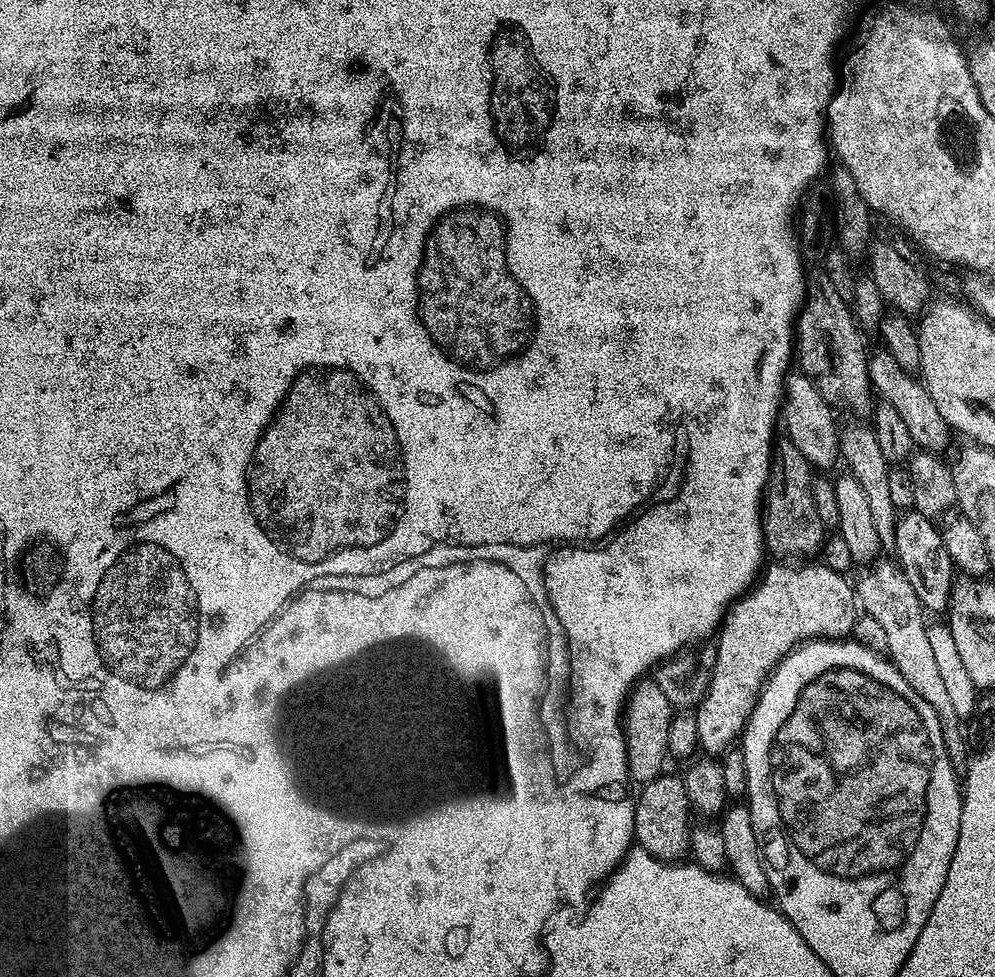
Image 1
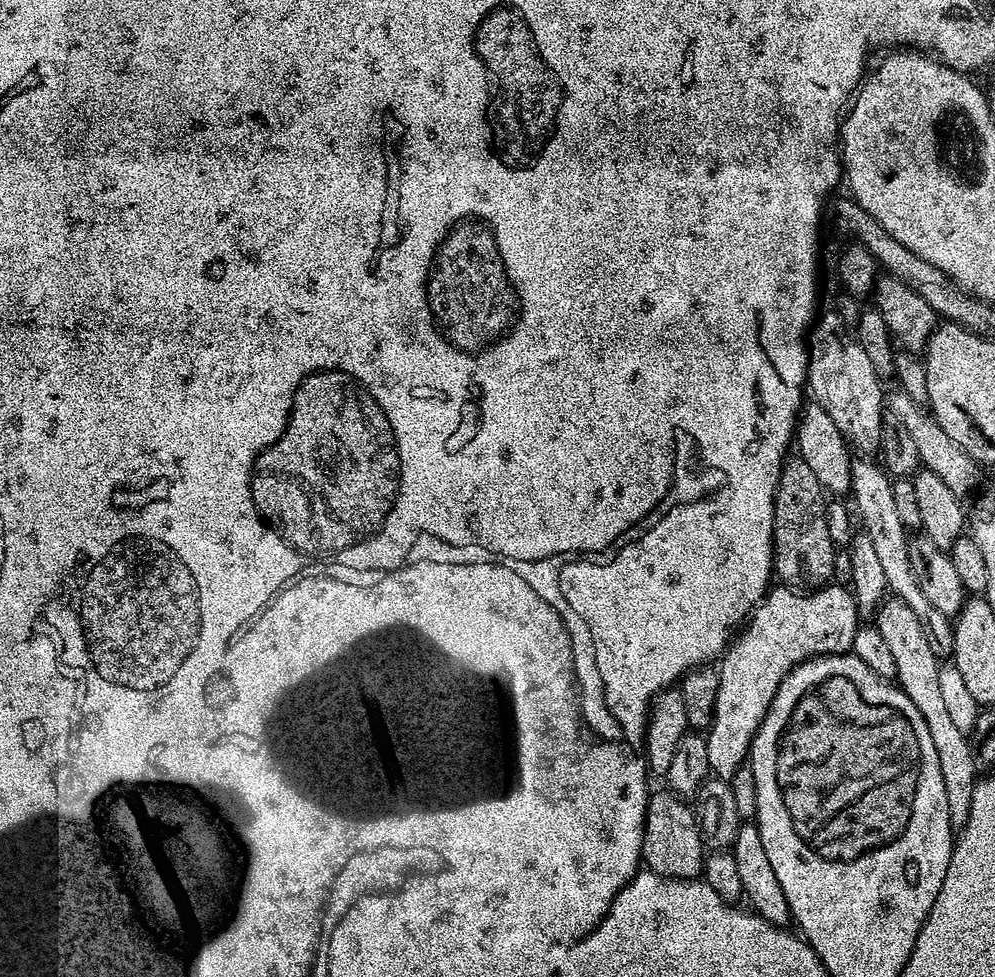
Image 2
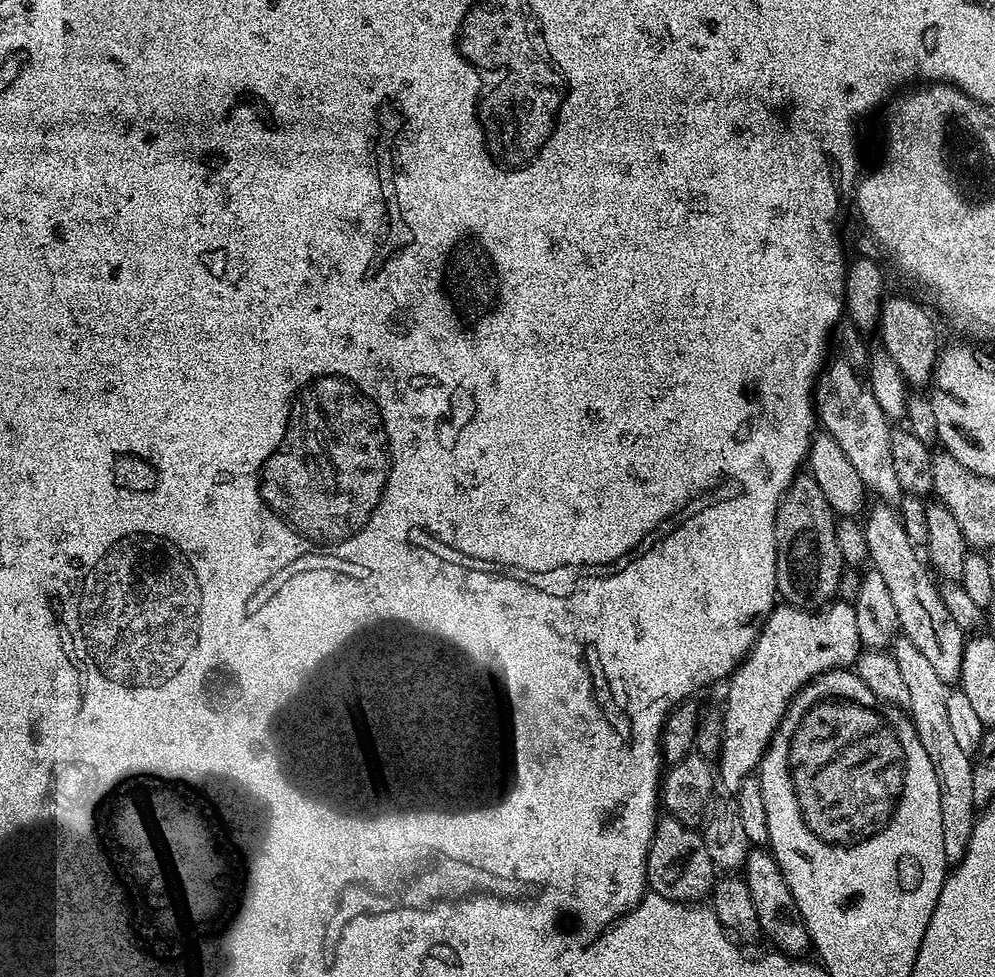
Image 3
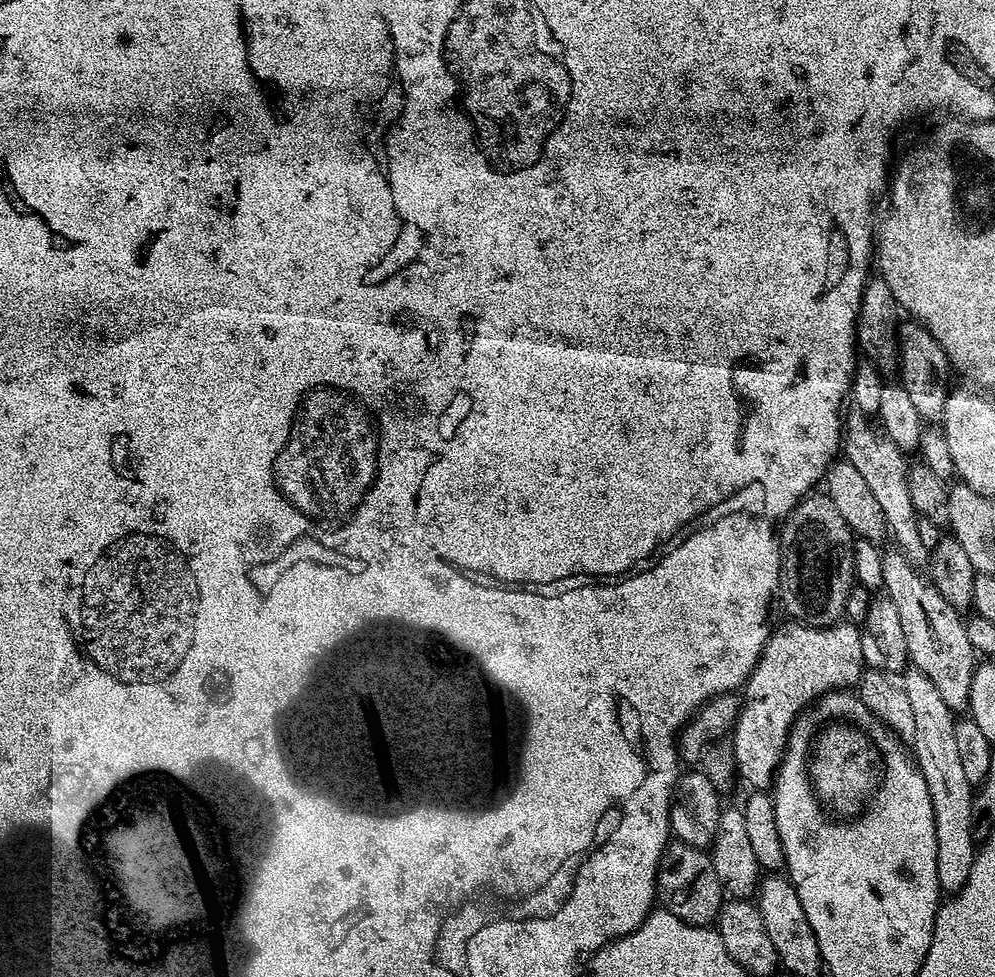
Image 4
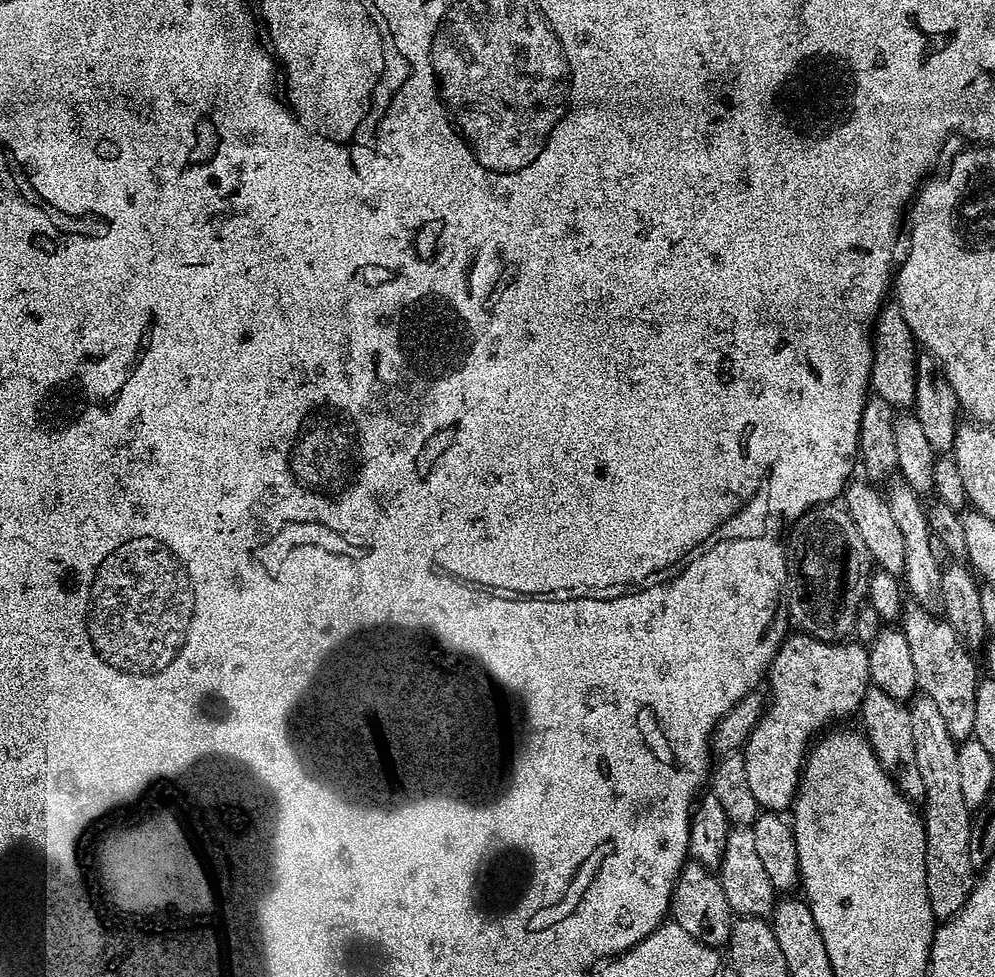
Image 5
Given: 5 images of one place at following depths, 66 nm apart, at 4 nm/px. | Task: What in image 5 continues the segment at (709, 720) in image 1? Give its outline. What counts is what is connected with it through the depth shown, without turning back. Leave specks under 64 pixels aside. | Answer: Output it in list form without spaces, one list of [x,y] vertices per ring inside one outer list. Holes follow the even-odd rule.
[[[789,635],[781,643],[772,659],[766,673],[766,685],[772,691],[772,698],[770,694],[760,720],[742,749],[750,794],[754,794],[761,809],[770,812],[783,813],[791,809],[800,786],[804,758],[814,737],[835,725],[832,724],[835,720],[844,720],[851,712],[852,715],[859,713],[862,698],[870,687],[865,645],[795,635]]]

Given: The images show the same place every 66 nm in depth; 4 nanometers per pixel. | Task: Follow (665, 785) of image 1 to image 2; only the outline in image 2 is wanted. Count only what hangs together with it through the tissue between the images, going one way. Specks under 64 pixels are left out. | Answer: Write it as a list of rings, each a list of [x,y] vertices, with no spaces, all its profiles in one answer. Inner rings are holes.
[[[671,790],[653,791],[648,797],[642,834],[642,864],[645,869],[667,880],[694,880],[703,873],[706,845],[696,824],[696,813]]]

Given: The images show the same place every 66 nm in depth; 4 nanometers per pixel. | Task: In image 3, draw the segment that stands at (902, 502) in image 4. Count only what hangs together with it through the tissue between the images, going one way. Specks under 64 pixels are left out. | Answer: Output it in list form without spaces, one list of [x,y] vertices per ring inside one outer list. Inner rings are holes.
[[[837,358],[821,371],[814,388],[814,406],[823,431],[842,446],[846,458],[850,458],[858,478],[862,478],[865,489],[877,492],[885,504],[895,505],[901,499],[898,486],[898,470],[894,470],[894,454],[890,446],[893,425],[888,416],[882,414],[878,398],[859,371],[849,366],[845,359]]]

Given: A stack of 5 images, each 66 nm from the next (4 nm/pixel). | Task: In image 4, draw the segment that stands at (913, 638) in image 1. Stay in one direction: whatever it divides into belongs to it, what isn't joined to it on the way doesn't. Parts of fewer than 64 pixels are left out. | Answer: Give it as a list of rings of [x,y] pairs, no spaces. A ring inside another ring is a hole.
[[[912,666],[903,673],[902,683],[914,714],[914,734],[910,737],[910,748],[914,753],[916,765],[920,767],[920,773],[926,778],[930,802],[934,806],[940,891],[944,894],[955,894],[970,876],[970,866],[974,862],[978,847],[972,835],[974,786],[962,770],[962,761],[958,755],[958,738],[954,738],[954,714],[946,706],[946,702],[942,702],[934,682],[930,682],[930,678],[926,678],[922,670]]]

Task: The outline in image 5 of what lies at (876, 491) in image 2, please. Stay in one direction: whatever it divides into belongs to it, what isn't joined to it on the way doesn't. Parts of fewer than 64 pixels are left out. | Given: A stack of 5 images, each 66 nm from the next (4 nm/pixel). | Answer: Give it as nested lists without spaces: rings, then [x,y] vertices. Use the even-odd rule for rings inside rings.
[[[905,603],[898,624],[904,633],[906,643],[910,645],[919,691],[936,703],[943,721],[946,722],[946,730],[950,732],[953,740],[959,742],[969,739],[974,726],[974,698],[978,683],[976,664],[972,661],[973,653],[947,620],[935,611],[922,607],[921,604]]]

